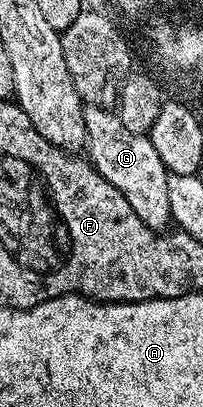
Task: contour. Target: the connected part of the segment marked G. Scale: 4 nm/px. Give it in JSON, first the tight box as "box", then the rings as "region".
{"box":[83,105,173,231],"region":[[[87,105],[83,110],[83,118],[87,132],[85,153],[88,153],[86,156],[90,164],[105,180],[113,183],[113,187],[117,187],[125,199],[129,199],[129,207],[137,211],[146,225],[156,231],[166,230],[166,225],[170,226],[173,221],[169,205],[169,174],[150,136],[127,130],[118,112],[107,107]]]}

